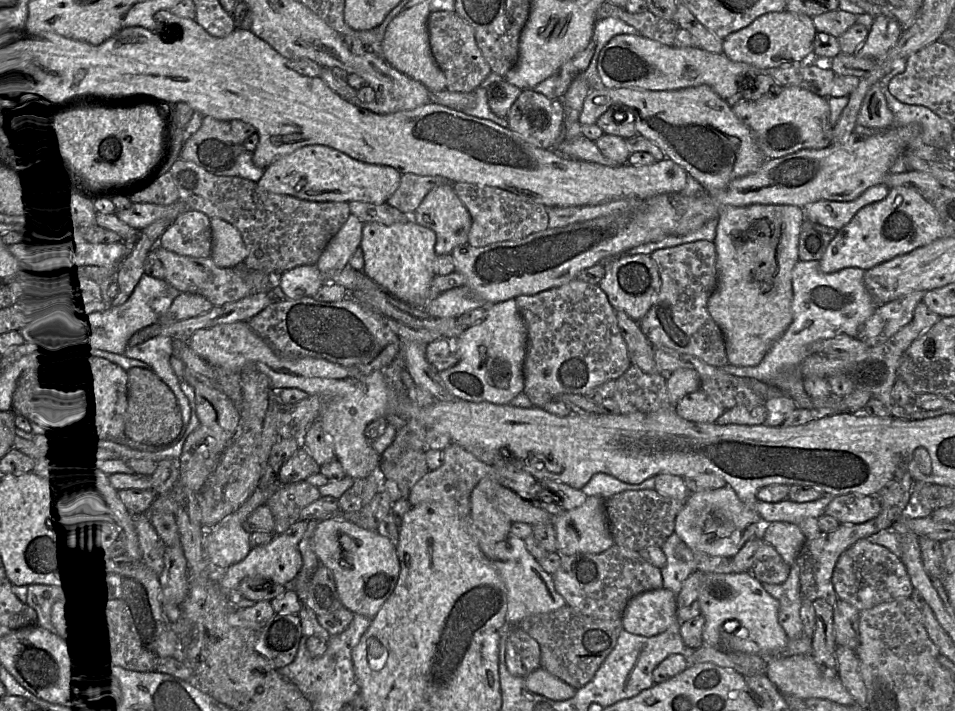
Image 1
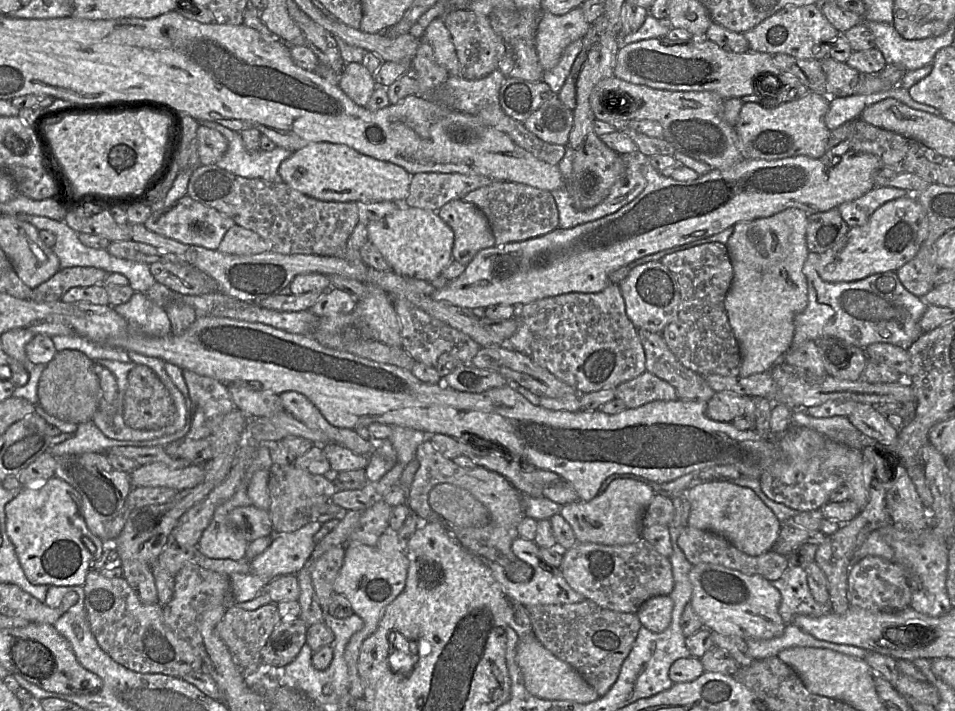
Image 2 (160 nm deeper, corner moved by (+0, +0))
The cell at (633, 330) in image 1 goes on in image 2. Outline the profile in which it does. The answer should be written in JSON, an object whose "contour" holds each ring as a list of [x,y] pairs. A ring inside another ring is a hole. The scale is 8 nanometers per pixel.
{"contour":[[[638,329],[645,352],[646,371],[668,382],[681,400],[709,401],[716,393],[704,376],[683,366],[661,334]]]}

